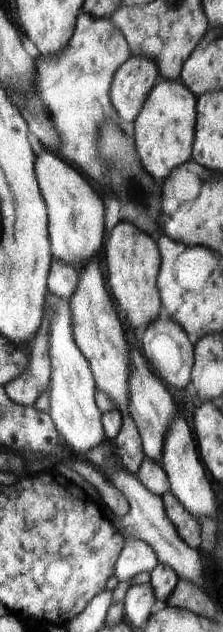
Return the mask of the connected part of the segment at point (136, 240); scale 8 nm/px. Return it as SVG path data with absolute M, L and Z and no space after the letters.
M122 222L114 226L105 247L106 268L108 268L107 288L113 299L124 310L132 328L147 327L163 314L162 302L157 287L161 256L158 246L151 236L144 234L132 222Z

